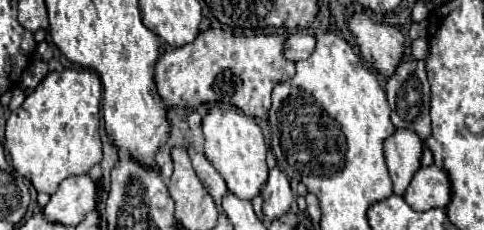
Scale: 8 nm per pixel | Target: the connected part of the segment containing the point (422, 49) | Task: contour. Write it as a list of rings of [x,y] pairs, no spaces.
[[[417,38],[411,46],[411,54],[417,58],[417,60],[425,60],[427,54],[429,54],[429,40],[427,38]]]

